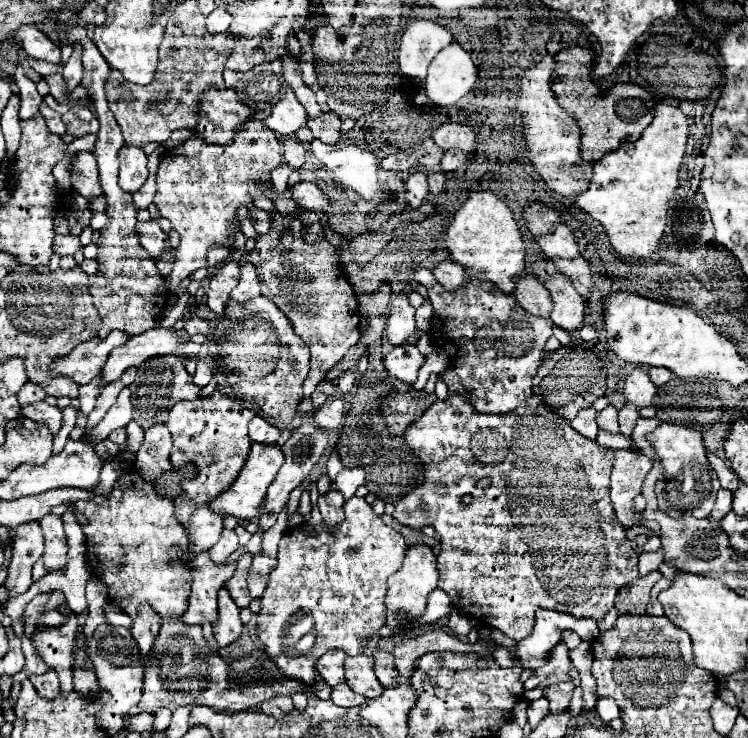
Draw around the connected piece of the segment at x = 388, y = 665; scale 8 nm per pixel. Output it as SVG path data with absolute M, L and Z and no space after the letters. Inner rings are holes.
M374 650L372 658L374 658L376 678L382 682L382 686L394 686L396 676L398 676L398 672L394 668L394 656L388 652L382 652L382 650Z

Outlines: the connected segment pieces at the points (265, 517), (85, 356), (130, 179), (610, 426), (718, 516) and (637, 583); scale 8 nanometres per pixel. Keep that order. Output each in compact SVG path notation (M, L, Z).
M304 424L304 426L300 426L300 428L296 428L296 430L292 432L292 436L288 438L288 442L282 446L284 464L282 464L282 468L280 468L276 480L274 480L274 482L270 484L270 488L268 488L268 496L266 496L266 500L264 500L264 512L262 512L260 518L258 518L258 528L260 528L260 530L268 530L268 528L274 526L274 522L276 522L280 510L282 510L282 508L286 506L286 502L288 502L290 490L296 488L296 486L300 486L302 480L308 478L310 470L316 466L316 462L320 460L322 452L326 450L326 444L328 444L326 434L322 432L322 428L318 428L318 426L314 426L314 424Z
M110 332L104 340L92 338L88 342L82 342L66 356L50 364L50 376L68 376L80 386L90 384L92 378L96 378L96 374L100 374L100 370L104 368L110 350L122 346L126 340L128 336L124 332Z
M122 146L118 158L120 158L120 186L126 192L136 192L148 178L144 150L138 146Z
M614 406L604 408L602 412L598 412L596 422L598 422L600 430L606 430L610 434L616 434L618 432L618 410Z
M722 488L718 492L718 498L716 498L716 504L714 504L712 512L710 512L710 518L714 518L716 522L720 522L730 512L730 508L732 508L732 492Z
M650 572L648 576L636 578L632 584L620 588L616 596L618 614L644 614L646 604L650 602L650 590L658 582L658 572Z

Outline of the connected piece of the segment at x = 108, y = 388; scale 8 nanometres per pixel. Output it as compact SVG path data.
M128 368L128 370L124 372L124 376L120 376L120 380L110 382L110 384L106 384L106 386L100 390L100 394L98 394L98 398L96 398L96 406L94 406L94 410L90 412L90 416L88 416L88 430L92 430L92 428L104 418L104 414L106 414L106 412L110 410L110 406L116 402L118 392L120 392L122 388L130 386L130 384L134 382L134 376L136 376L136 368Z

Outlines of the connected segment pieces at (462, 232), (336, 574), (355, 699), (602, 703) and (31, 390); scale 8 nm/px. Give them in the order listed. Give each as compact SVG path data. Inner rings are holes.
M474 192L454 214L446 230L446 250L452 262L466 268L468 278L480 278L512 294L514 282L524 276L524 240L512 210L494 192Z
M350 498L344 502L344 522L336 528L328 528L324 522L316 526L308 526L306 522L298 526L290 526L278 546L278 564L270 572L270 584L262 596L262 610L256 618L256 636L260 638L264 646L264 654L282 670L282 674L290 680L298 680L306 686L310 686L316 678L314 664L316 660L332 650L344 650L346 654L354 656L362 652L362 642L368 640L374 632L378 632L386 622L386 580L390 574L394 574L406 554L406 542L402 534L398 534L394 528L386 526L384 520L372 510L372 506L364 498ZM304 616L312 616L314 626L308 632L308 636L302 636L300 640L286 638L286 630L290 624L298 622Z
M344 682L344 684L338 684L336 688L332 688L332 694L330 694L330 700L336 704L336 706L362 706L366 702L364 696L356 694L350 690L350 686Z
M598 698L596 702L596 712L604 722L610 722L614 718L620 718L620 710L612 698Z
M32 382L24 384L24 388L18 394L20 404L32 404L32 402L38 402L38 400L44 400L44 398L46 398L44 388L40 388L38 384L32 384Z

